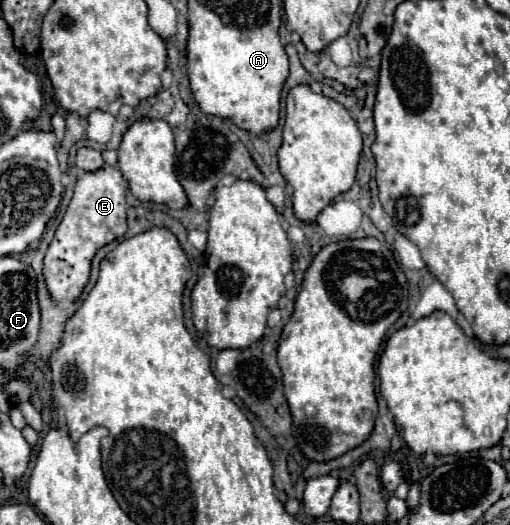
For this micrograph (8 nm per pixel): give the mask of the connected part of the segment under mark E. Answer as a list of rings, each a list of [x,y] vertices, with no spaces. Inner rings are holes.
[[[103,165],[91,173],[81,173],[77,179],[73,199],[45,255],[45,281],[55,301],[75,301],[89,279],[91,257],[95,251],[127,231],[125,193],[127,181],[121,171],[111,165]]]

